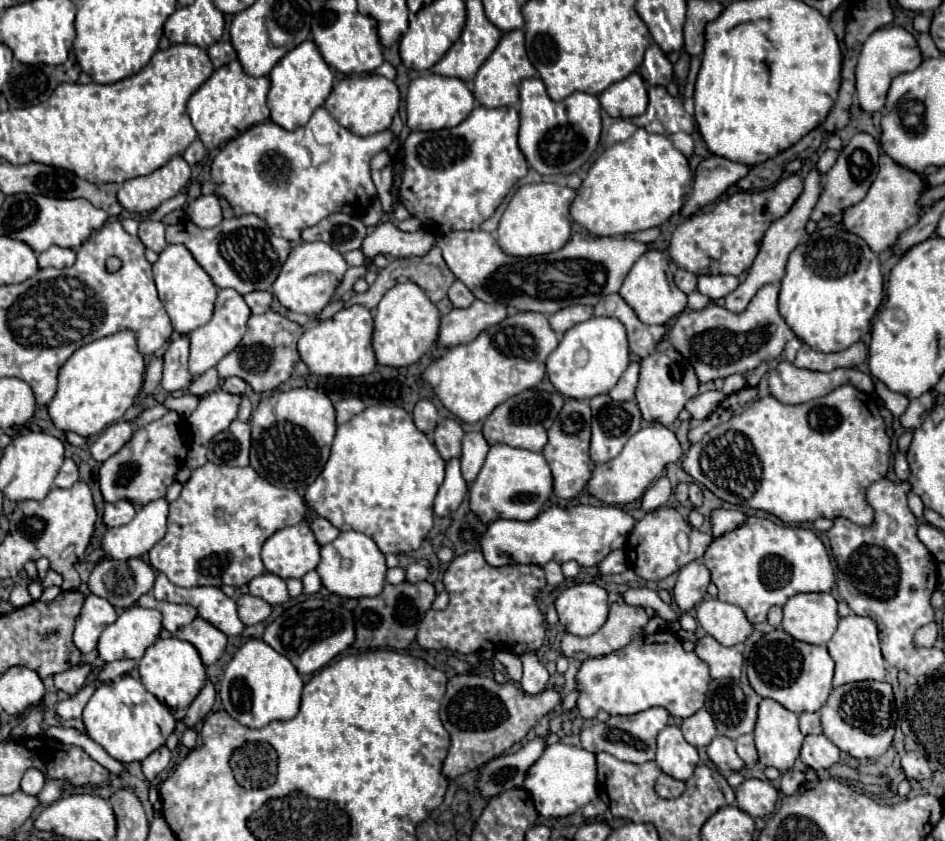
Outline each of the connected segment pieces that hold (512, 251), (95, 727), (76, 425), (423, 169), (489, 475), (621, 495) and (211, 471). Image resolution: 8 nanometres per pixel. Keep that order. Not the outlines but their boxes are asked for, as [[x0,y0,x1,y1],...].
[[498,183,574,257],[84,675,176,765],[48,331,146,437],[400,105,528,235],[470,445,552,523],[588,423,682,505],[150,463,306,589]]

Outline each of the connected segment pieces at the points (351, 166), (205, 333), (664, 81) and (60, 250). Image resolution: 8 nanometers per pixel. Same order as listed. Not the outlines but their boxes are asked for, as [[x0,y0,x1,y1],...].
[[210,109,392,241],[188,289,250,377],[640,43,672,87],[38,247,76,269]]

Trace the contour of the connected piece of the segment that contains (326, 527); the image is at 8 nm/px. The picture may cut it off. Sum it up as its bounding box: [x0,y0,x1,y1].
[312,517,340,545]

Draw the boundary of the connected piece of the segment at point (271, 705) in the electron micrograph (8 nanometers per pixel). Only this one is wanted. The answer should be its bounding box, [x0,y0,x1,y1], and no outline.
[220,639,304,727]

